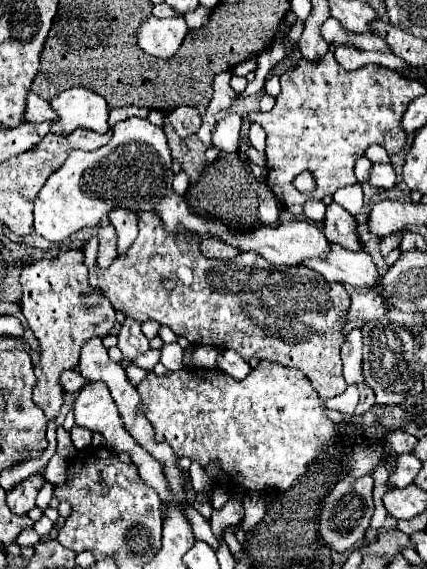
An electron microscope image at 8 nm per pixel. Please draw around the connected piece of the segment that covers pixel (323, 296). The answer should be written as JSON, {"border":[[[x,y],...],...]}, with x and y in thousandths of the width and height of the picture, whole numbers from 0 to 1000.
{"border":[[[337,373],[328,376],[323,383],[323,418],[314,422],[314,429],[304,432],[300,446],[290,450],[276,450],[253,471],[211,471],[211,503],[234,510],[239,520],[248,520],[258,527],[258,534],[281,545],[290,555],[304,555],[323,566],[337,566],[342,559],[347,562],[365,562],[375,566],[379,573],[393,573],[412,591],[431,591],[450,608],[459,605],[478,605],[478,608],[496,608],[496,612],[515,612],[515,615],[529,615],[529,612],[543,612],[553,615],[571,633],[585,633],[595,622],[609,629],[609,633],[632,633],[632,636],[646,636],[646,640],[660,640],[660,643],[684,643],[684,647],[703,647],[721,668],[731,671],[735,685],[749,692],[754,703],[768,703],[768,699],[782,699],[792,692],[801,692],[810,685],[810,671],[806,671],[806,661],[801,661],[801,636],[796,636],[796,608],[806,605],[806,569],[801,569],[801,555],[810,555],[810,541],[820,541],[820,520],[815,513],[806,510],[806,503],[796,496],[763,496],[759,485],[749,485],[745,478],[735,475],[721,475],[712,467],[689,467],[689,471],[646,471],[646,467],[632,467],[632,460],[623,460],[614,450],[595,446],[595,443],[560,445],[553,453],[543,457],[492,457],[492,453],[478,453],[468,446],[468,425],[454,422],[454,418],[440,418],[436,411],[398,411],[379,401],[379,390],[375,383],[361,376],[361,373]]]}

